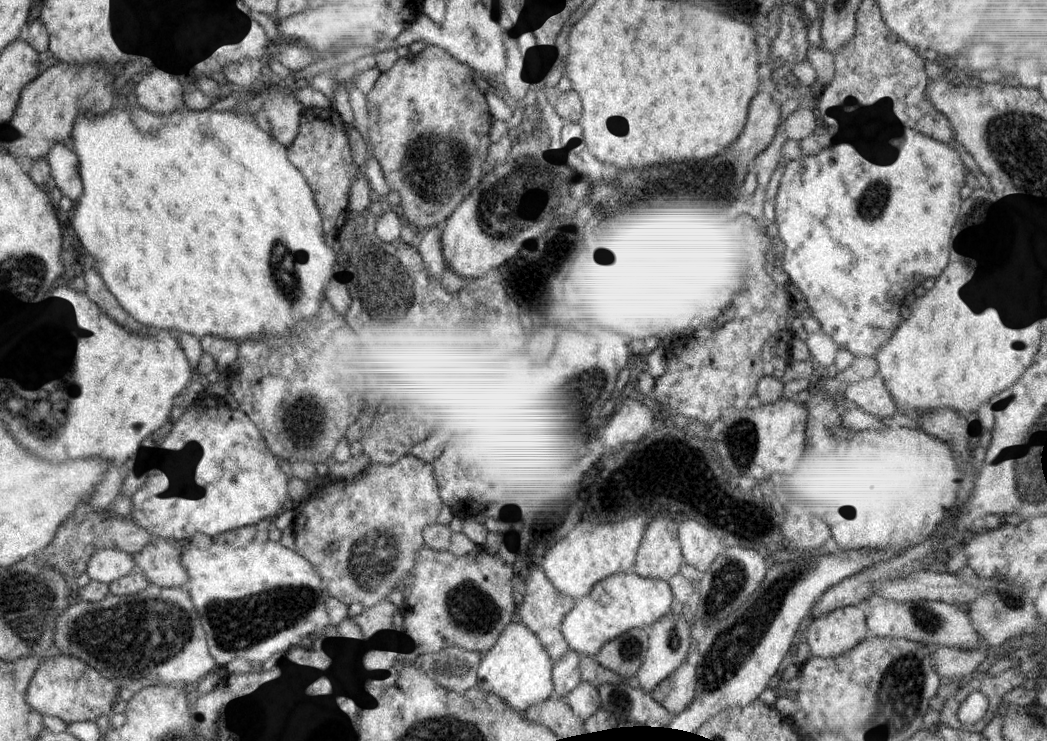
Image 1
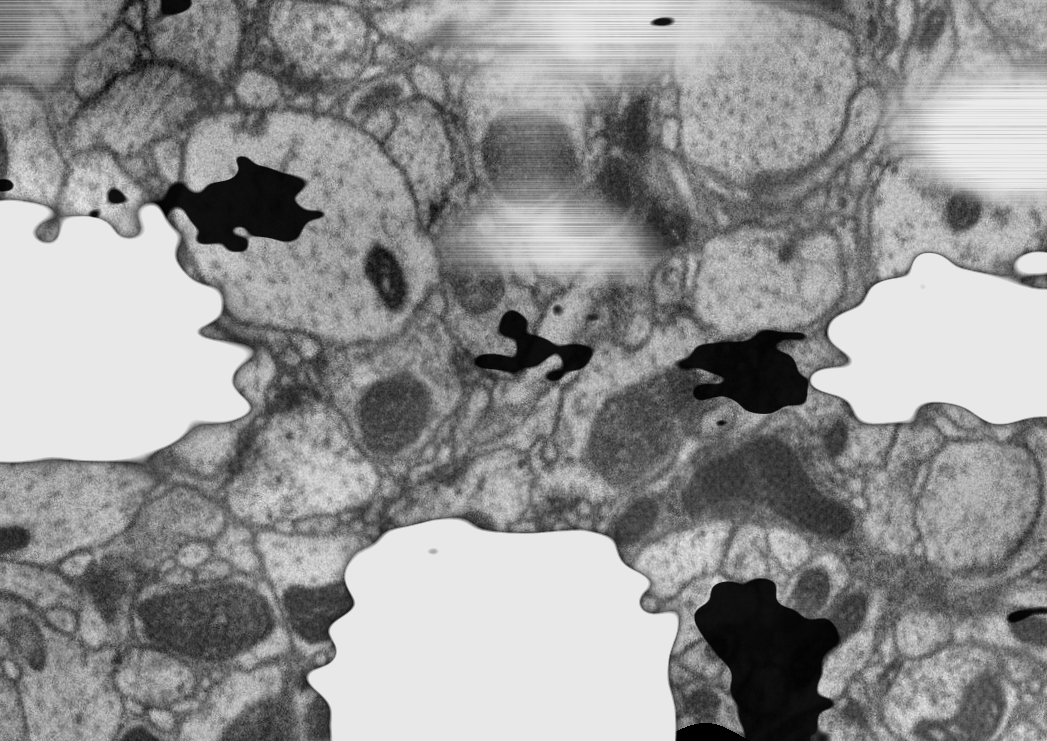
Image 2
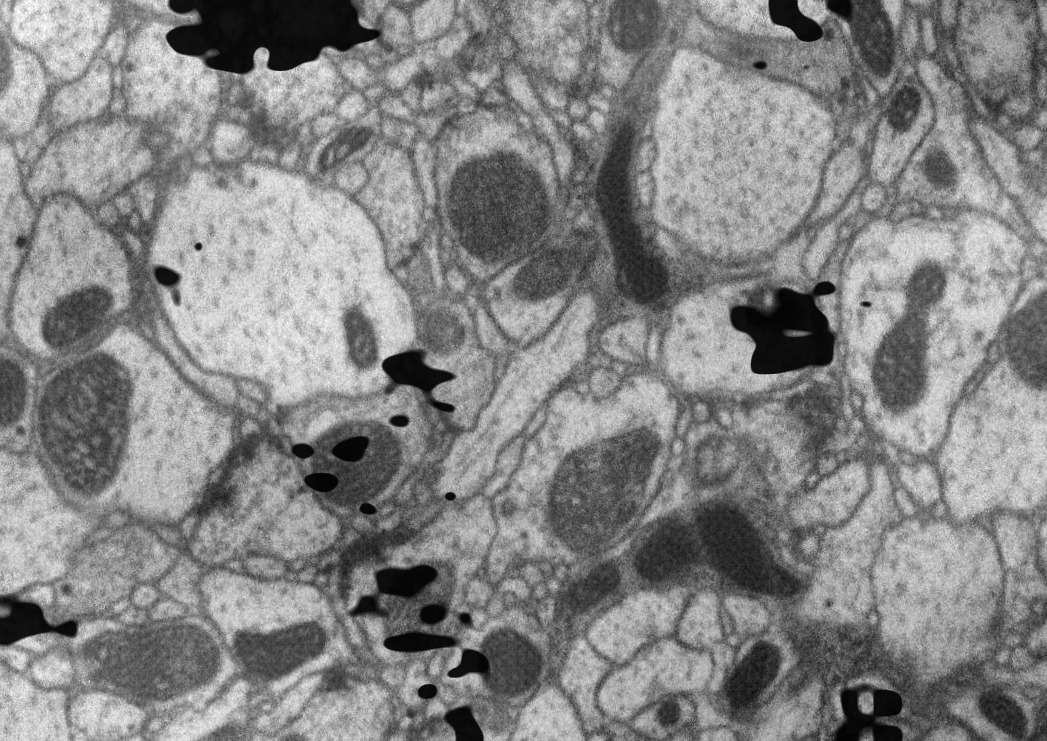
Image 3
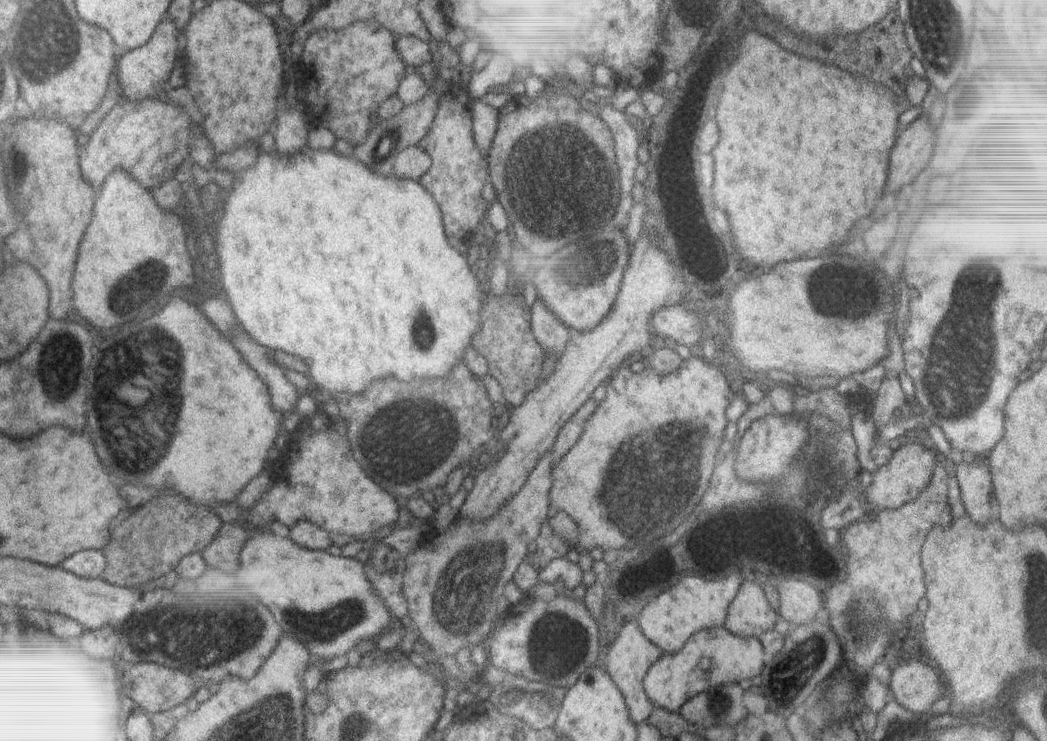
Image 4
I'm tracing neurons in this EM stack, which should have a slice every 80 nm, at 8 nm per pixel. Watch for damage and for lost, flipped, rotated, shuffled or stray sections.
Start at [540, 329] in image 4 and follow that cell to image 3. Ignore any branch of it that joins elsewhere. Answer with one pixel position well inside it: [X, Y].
[492, 338]

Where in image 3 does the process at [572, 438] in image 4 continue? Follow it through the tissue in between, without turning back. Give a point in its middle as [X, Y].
[507, 464]

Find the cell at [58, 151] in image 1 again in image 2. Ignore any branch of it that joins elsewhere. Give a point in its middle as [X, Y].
[167, 153]

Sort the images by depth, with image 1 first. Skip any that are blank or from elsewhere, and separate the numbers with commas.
1, 2, 3, 4

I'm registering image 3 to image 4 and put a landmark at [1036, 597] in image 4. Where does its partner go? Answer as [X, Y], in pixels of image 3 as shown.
[988, 608]

